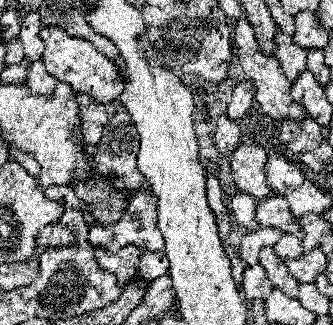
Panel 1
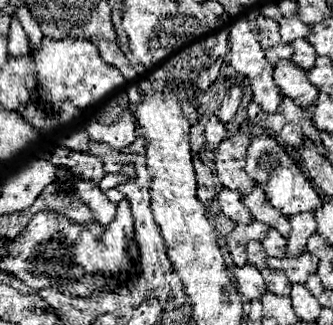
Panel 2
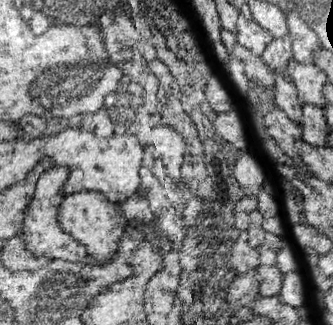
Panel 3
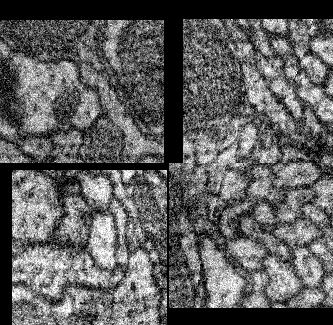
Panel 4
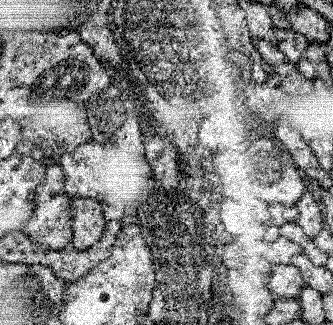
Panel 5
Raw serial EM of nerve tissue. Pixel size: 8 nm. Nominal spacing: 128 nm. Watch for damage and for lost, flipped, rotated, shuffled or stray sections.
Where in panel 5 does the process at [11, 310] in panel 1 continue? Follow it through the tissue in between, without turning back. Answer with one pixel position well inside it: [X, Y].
[105, 305]

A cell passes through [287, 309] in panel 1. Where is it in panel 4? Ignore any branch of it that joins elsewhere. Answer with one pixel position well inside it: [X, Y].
[284, 282]

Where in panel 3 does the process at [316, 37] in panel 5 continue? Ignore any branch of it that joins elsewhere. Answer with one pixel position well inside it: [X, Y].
[264, 15]

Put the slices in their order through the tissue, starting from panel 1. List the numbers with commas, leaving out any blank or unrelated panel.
1, 2, 4, 5, 3

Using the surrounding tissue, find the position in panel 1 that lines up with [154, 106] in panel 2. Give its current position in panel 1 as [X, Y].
[166, 126]

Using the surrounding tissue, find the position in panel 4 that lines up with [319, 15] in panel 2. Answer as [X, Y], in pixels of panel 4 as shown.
[332, 34]

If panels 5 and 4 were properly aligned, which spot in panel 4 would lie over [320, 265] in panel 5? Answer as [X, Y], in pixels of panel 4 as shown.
[326, 240]

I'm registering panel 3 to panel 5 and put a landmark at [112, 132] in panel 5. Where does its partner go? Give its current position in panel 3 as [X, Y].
[131, 131]

